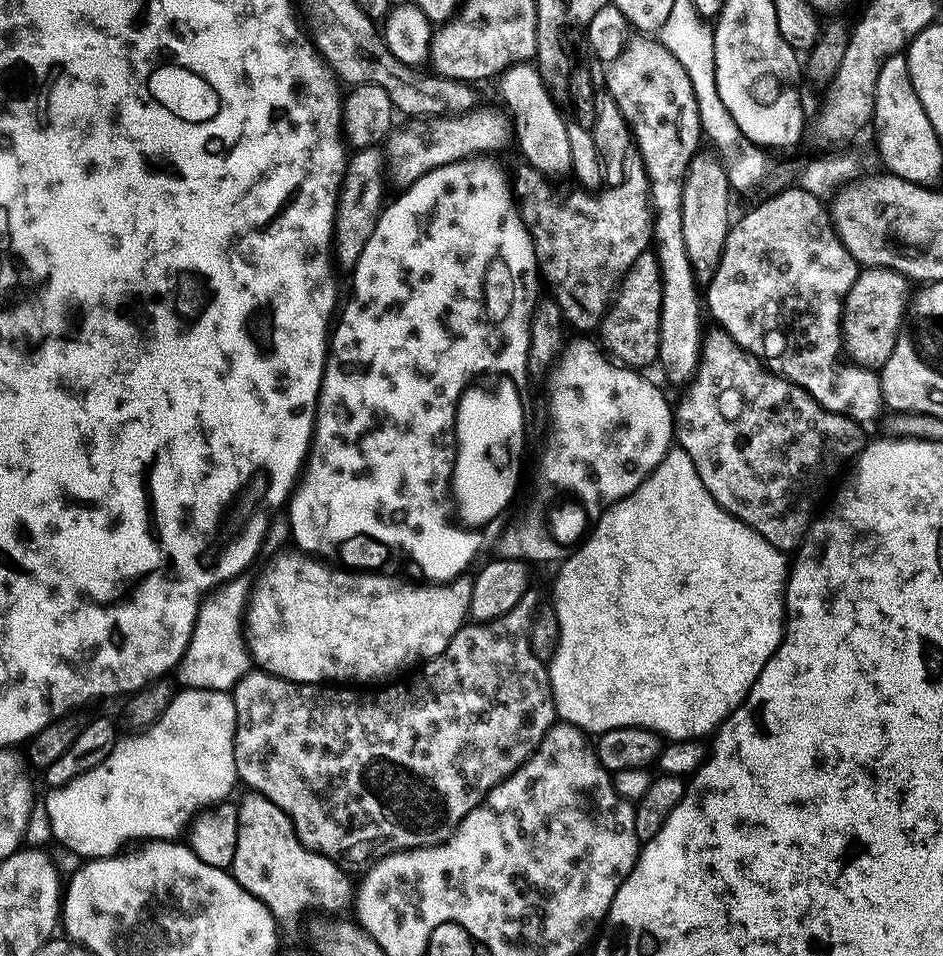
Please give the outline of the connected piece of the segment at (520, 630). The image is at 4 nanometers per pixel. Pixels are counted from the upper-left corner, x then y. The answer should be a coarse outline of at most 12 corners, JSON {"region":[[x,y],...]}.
{"region":[[534,608],[413,680],[230,692],[311,852],[449,840],[557,719]]}

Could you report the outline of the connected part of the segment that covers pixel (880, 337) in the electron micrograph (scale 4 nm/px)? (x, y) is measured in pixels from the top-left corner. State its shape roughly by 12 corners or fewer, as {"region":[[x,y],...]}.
{"region":[[864,268],[844,295],[843,355],[864,370],[890,358],[905,277]]}

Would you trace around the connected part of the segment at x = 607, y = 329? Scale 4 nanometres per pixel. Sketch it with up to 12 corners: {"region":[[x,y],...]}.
{"region":[[635,260],[599,325],[621,365],[660,354],[660,267]]}

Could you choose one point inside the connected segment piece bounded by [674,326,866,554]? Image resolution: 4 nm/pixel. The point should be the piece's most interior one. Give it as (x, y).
(766, 449)

